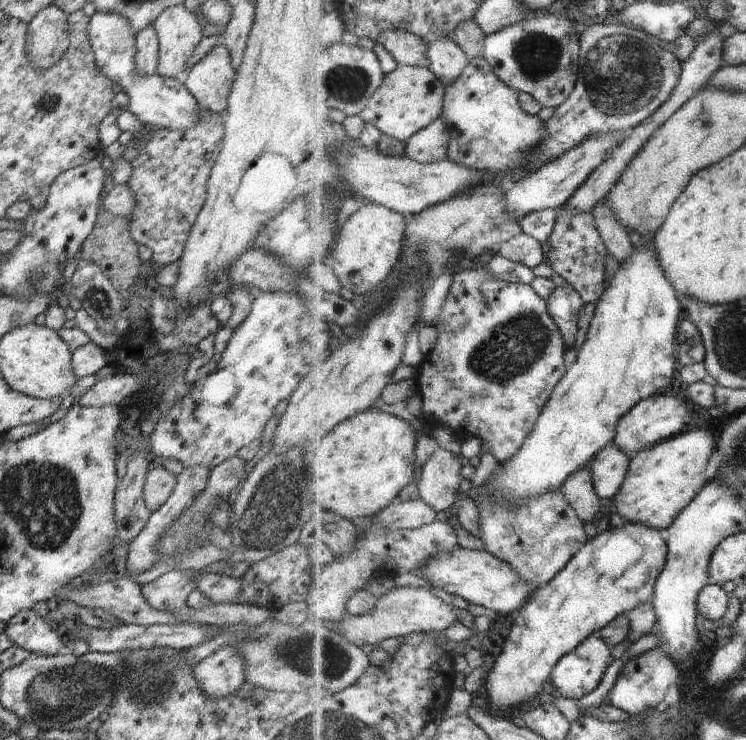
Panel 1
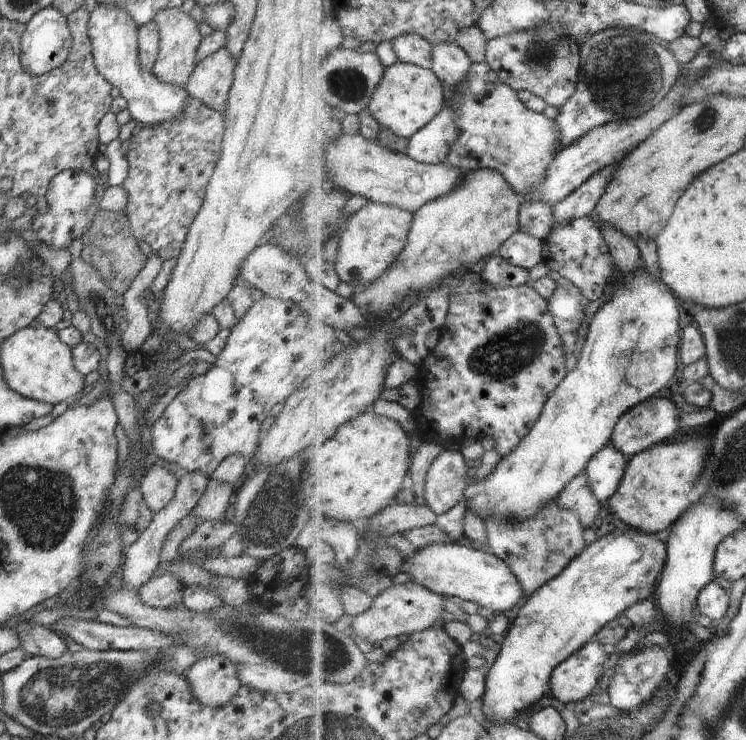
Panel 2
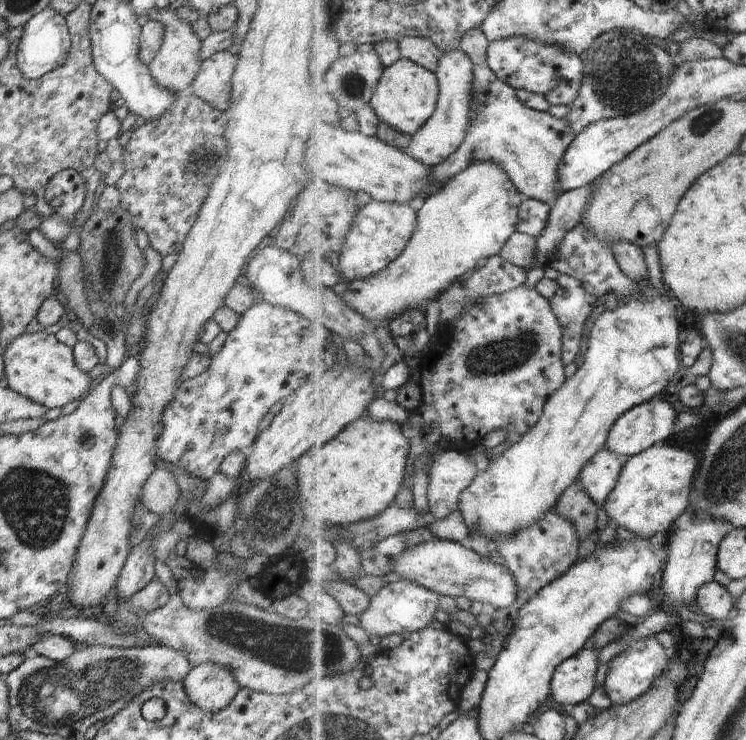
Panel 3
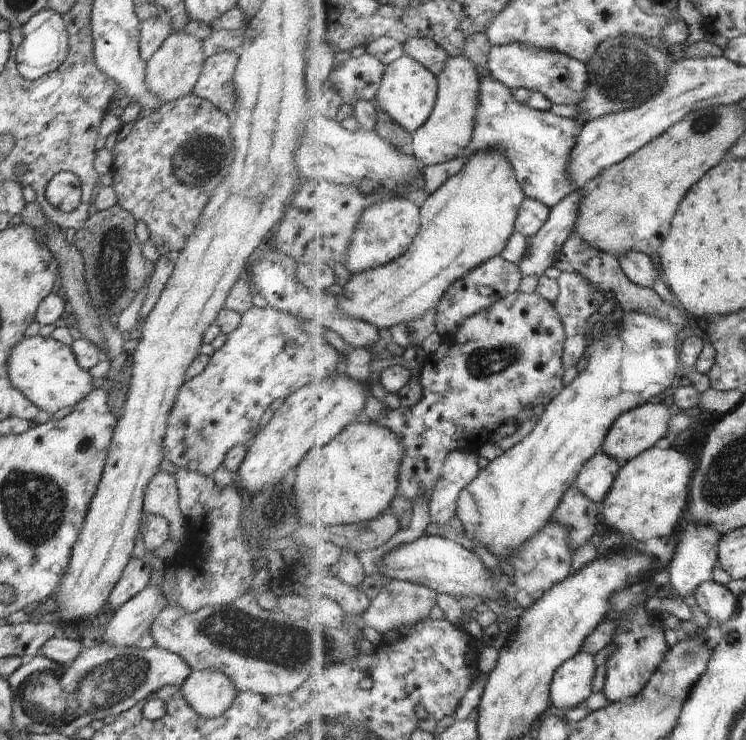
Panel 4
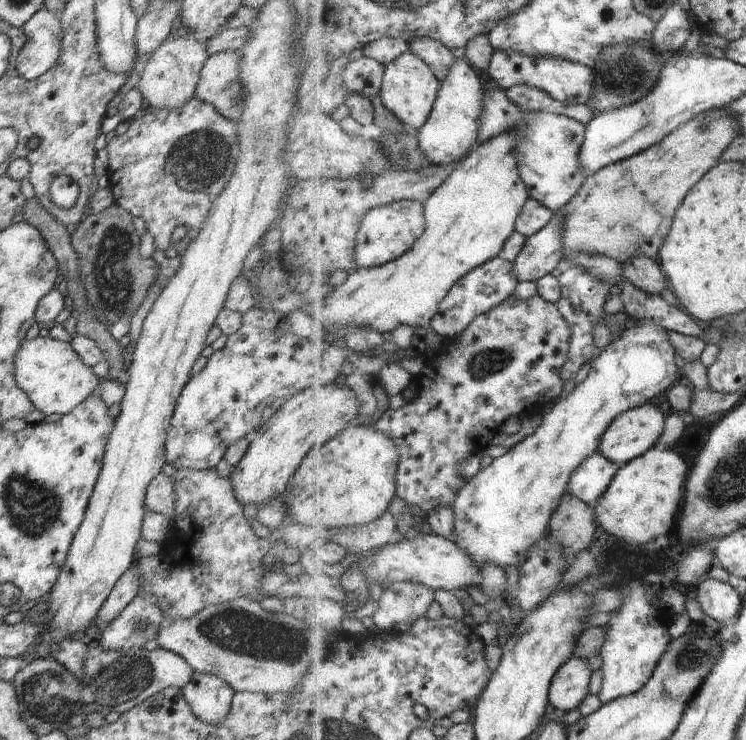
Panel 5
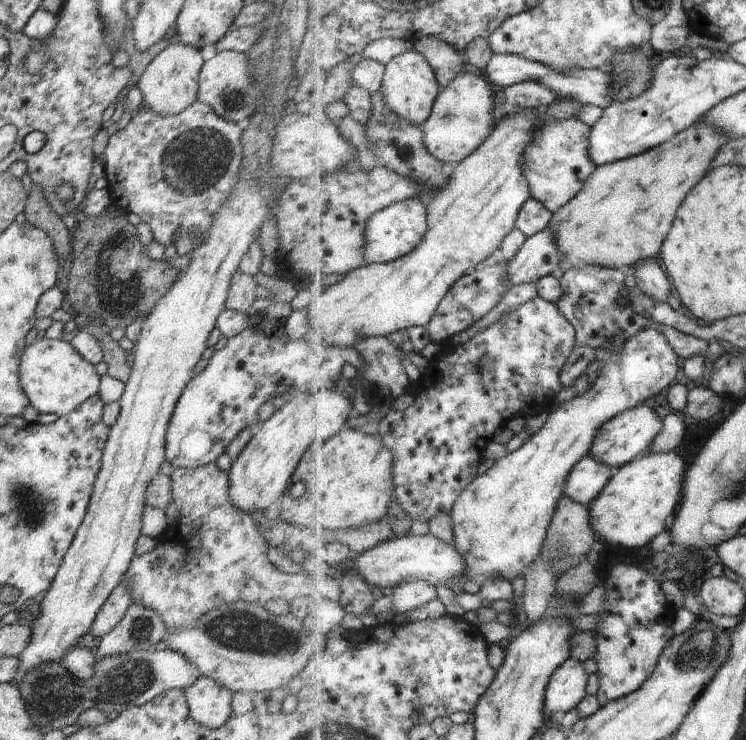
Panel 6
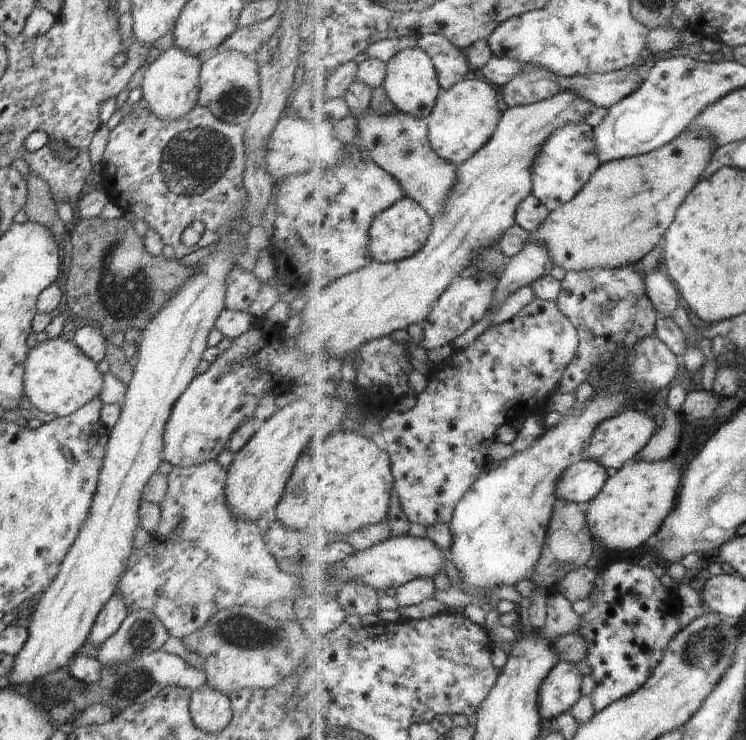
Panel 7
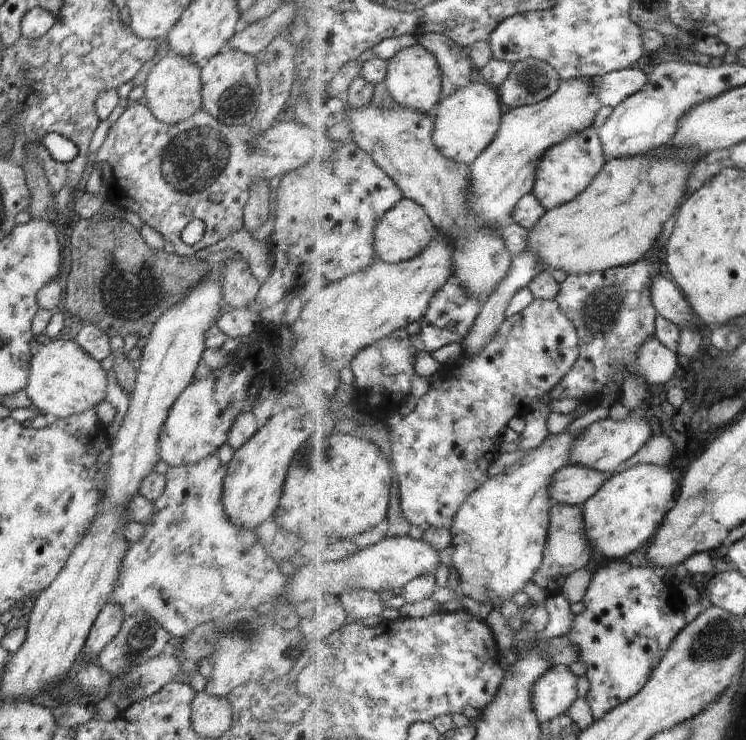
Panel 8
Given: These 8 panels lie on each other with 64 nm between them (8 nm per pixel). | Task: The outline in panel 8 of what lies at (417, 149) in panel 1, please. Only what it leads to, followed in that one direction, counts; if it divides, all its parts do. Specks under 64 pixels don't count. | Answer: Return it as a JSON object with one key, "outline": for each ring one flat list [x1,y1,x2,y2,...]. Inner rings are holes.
{"outline":[[472,83,457,90,452,96,444,97,435,117,437,128,434,140,438,148,452,160,473,165,485,150,496,140,500,132,504,110,500,104,501,93,492,90,486,83]]}

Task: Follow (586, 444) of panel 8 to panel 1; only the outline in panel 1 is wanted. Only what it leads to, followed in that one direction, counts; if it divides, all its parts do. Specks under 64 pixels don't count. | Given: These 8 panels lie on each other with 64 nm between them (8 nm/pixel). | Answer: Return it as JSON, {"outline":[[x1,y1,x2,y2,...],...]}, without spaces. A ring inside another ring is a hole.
{"outline":[[674,394,654,395,640,401,622,420,616,442,632,457,644,449,650,450,658,443,681,434,691,418,686,399]]}

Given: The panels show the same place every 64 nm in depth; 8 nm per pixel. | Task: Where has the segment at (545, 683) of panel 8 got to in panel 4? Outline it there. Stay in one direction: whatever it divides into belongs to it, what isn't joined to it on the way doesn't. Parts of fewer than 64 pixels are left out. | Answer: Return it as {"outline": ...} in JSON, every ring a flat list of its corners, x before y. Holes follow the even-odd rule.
{"outline":[[582,650,562,665,553,682,553,704,566,712,586,703,594,692,597,658]]}

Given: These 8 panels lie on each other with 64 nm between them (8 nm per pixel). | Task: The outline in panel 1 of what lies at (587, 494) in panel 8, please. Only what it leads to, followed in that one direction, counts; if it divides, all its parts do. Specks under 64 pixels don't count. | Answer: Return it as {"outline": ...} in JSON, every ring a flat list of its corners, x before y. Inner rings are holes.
{"outline":[[617,442,610,443,591,464,595,485,601,498,616,498,629,477,632,456]]}

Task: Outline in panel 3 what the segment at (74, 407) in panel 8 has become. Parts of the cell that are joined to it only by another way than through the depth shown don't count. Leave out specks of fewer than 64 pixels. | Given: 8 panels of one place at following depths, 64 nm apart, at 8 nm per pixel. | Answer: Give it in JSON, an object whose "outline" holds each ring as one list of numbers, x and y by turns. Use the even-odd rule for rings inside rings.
{"outline":[[44,331,22,333,3,354,5,371,10,388,22,396,50,408,62,408,68,402,81,400,88,394,92,379,76,366,73,350,61,343,53,334]]}

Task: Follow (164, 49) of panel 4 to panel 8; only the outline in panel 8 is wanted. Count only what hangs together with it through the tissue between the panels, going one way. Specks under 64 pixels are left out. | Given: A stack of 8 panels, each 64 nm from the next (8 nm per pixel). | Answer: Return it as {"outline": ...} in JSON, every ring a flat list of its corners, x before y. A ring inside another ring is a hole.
{"outline":[[168,54,150,71,144,83,145,99,150,112,160,122,175,125,189,119,201,109,201,66,188,62,187,58]]}

